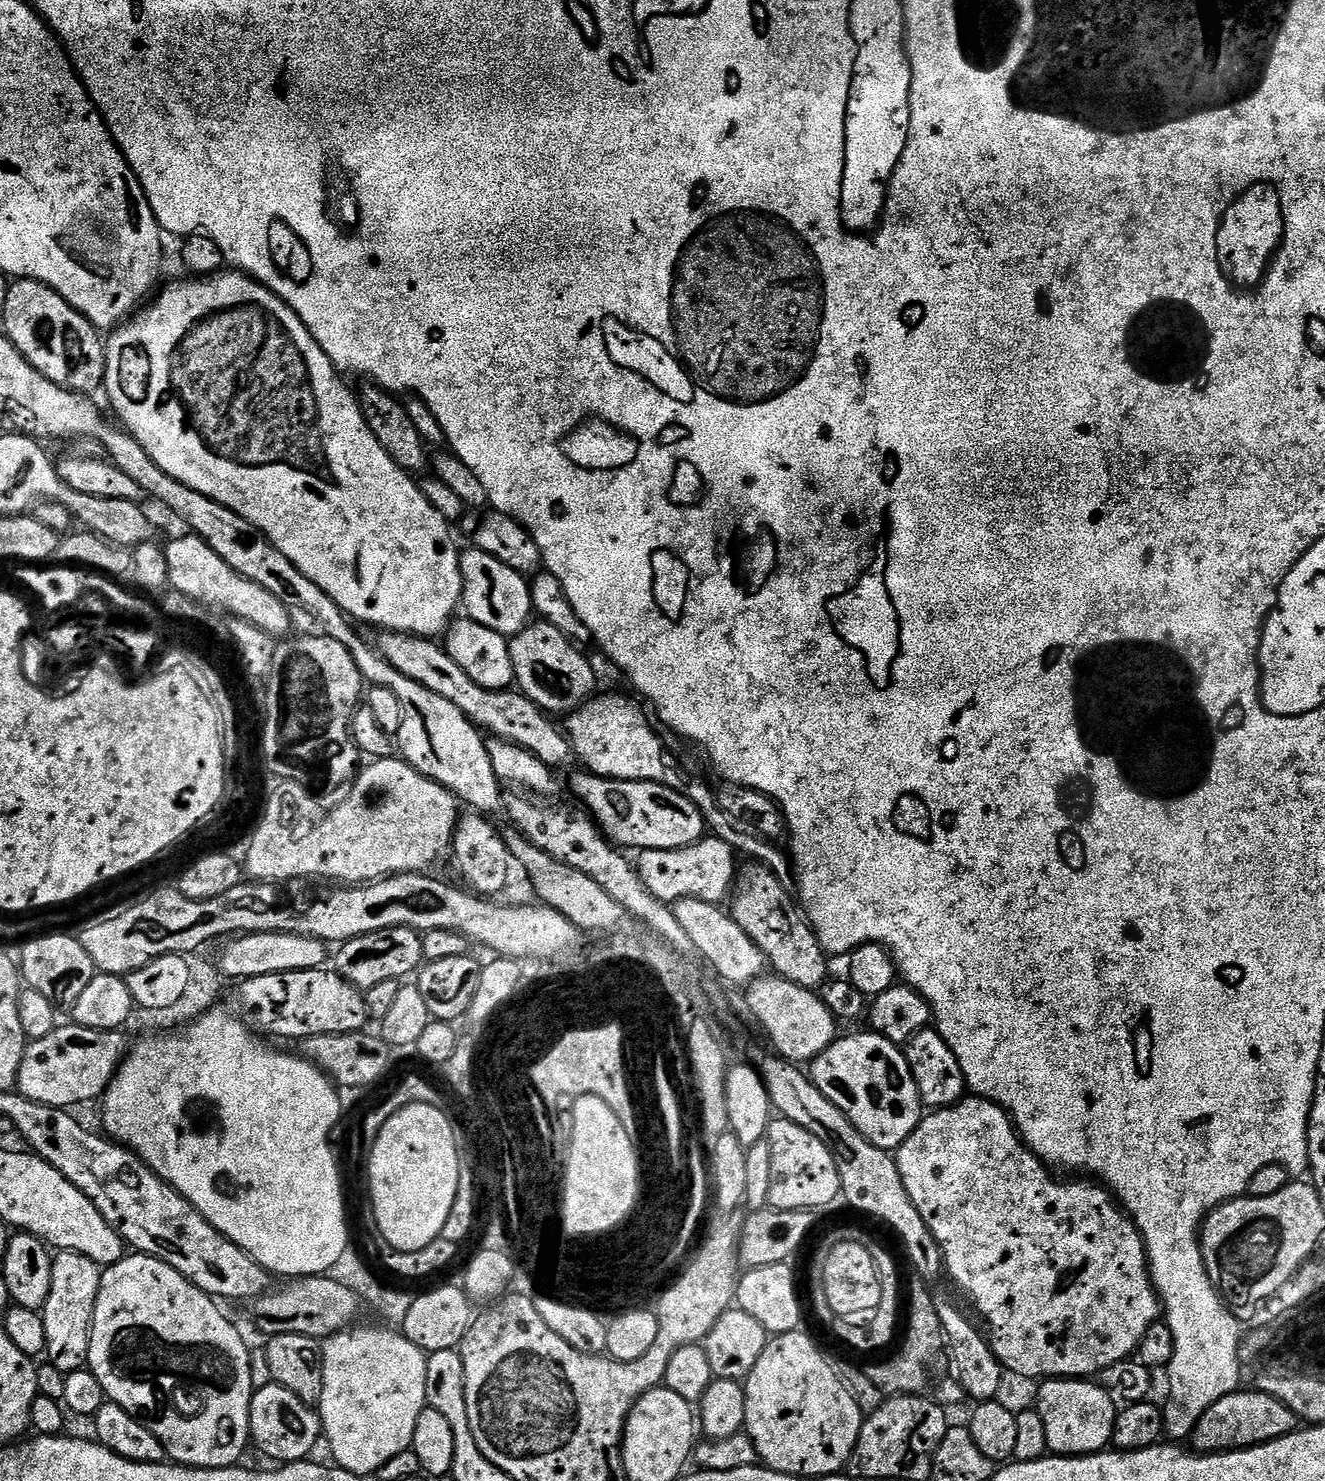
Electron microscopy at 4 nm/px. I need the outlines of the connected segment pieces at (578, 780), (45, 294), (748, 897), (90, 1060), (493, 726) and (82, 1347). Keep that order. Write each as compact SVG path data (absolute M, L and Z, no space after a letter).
M581 770L572 776L572 792L585 804L601 833L624 850L674 850L703 840L706 835L703 814L688 796L649 780L608 780Z
M16 278L9 283L8 293L6 294L6 310L2 314L2 320L4 320L3 331L6 333L9 340L12 341L13 346L28 359L31 364L33 364L39 372L43 374L46 378L50 378L50 382L54 382L60 388L65 388L71 392L82 392L85 394L95 393L95 388L99 389L104 383L104 346L105 341L102 339L101 333L89 322L86 317L79 312L74 310L67 304L54 289L46 287L42 282L37 280L26 280L23 278Z
M757 862L746 864L745 868L743 865L739 869L734 891L730 896L732 920L738 922L738 926L742 926L746 934L750 934L750 942L754 942L758 950L762 950L765 961L775 975L803 988L823 989L830 976L830 960L818 942L815 930L794 903L789 889L784 888L771 869Z
M75 1022L61 1023L53 1032L46 1034L46 1038L38 1038L31 1041L24 1049L22 1066L16 1075L16 1088L20 1095L30 1098L34 1102L42 1102L46 1106L75 1109L75 1104L84 1104L87 1100L99 1101L108 1084L116 1077L116 1069L126 1055L126 1043L124 1044L124 1032L117 1030L111 1034L105 1034L102 1030L87 1028Z
M381 631L377 636L380 637L374 640L374 646L382 654L382 658L386 658L386 662L390 662L390 666L394 666L394 670L398 670L398 674L406 674L406 678L414 678L414 682L422 682L422 686L426 686L426 690L434 690L434 694L442 694L442 698L446 698L446 702L454 702L454 706L458 706L458 710L462 710L462 714L466 714L477 728L493 736L501 736L504 740L509 740L530 750L539 760L550 766L564 764L568 759L573 759L572 744L562 731L561 725L559 728L552 721L555 719L551 715L545 714L523 692L519 690L495 692L478 686L466 674L466 670L462 670L462 666L458 666L458 662L454 662L454 658L448 656L448 649L437 643L435 639L427 636L409 636L407 632Z
M56 1252L52 1257L50 1294L42 1309L46 1326L44 1350L47 1363L52 1364L59 1372L67 1374L87 1365L92 1315L98 1298L101 1275L101 1265L90 1262L90 1258L82 1254Z

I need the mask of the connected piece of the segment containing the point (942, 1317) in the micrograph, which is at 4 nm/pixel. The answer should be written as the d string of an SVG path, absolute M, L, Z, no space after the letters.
M935 1291L932 1296L938 1320L943 1328L944 1354L945 1361L948 1363L948 1374L962 1386L965 1395L971 1401L984 1403L985 1400L993 1400L1004 1368L993 1354L989 1341L960 1312L948 1293Z

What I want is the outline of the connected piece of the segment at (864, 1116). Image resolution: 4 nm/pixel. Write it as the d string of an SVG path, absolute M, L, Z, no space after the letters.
M865 1030L858 1034L837 1037L830 1047L811 1061L808 1072L812 1083L846 1114L855 1129L872 1145L884 1151L894 1152L900 1148L924 1117L920 1087L914 1080L903 1049L874 1031Z

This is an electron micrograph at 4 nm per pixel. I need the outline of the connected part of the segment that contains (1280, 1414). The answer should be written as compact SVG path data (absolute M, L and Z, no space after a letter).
M1237 1390L1226 1398L1214 1402L1202 1414L1195 1430L1192 1431L1190 1444L1197 1453L1211 1454L1226 1452L1237 1448L1253 1448L1259 1444L1268 1444L1279 1436L1289 1436L1297 1431L1298 1421L1294 1413L1278 1398L1255 1390Z

